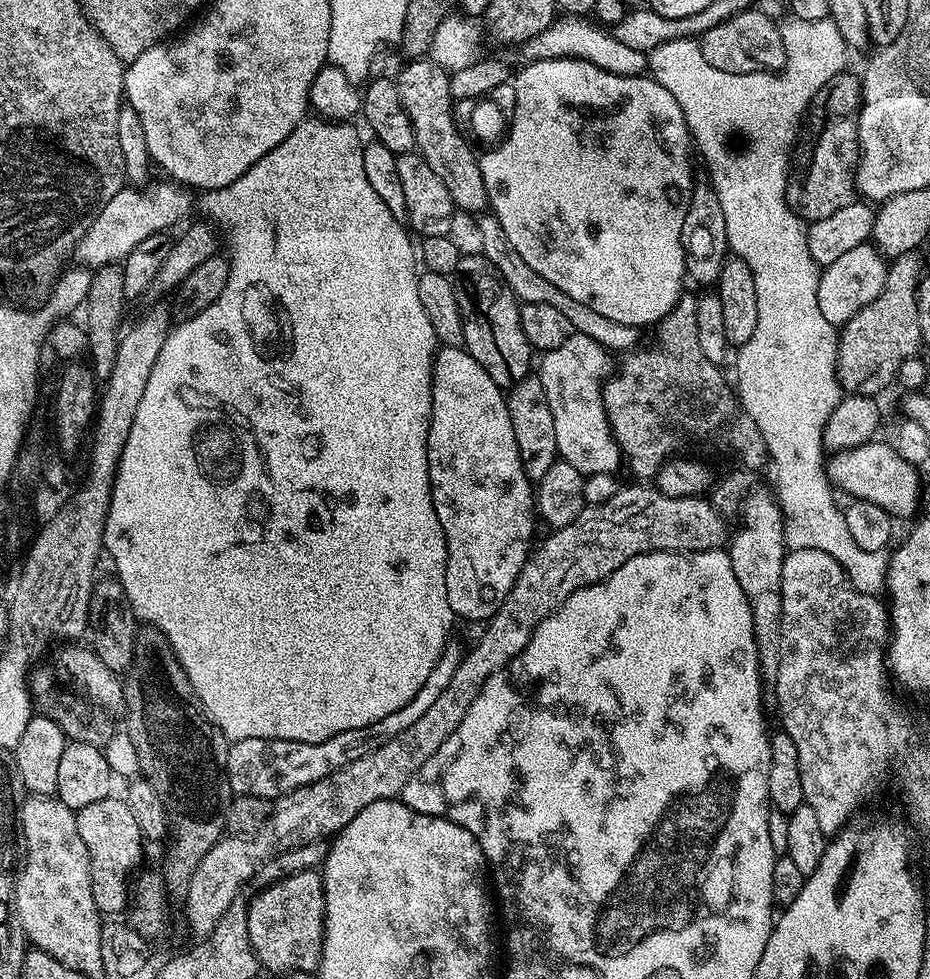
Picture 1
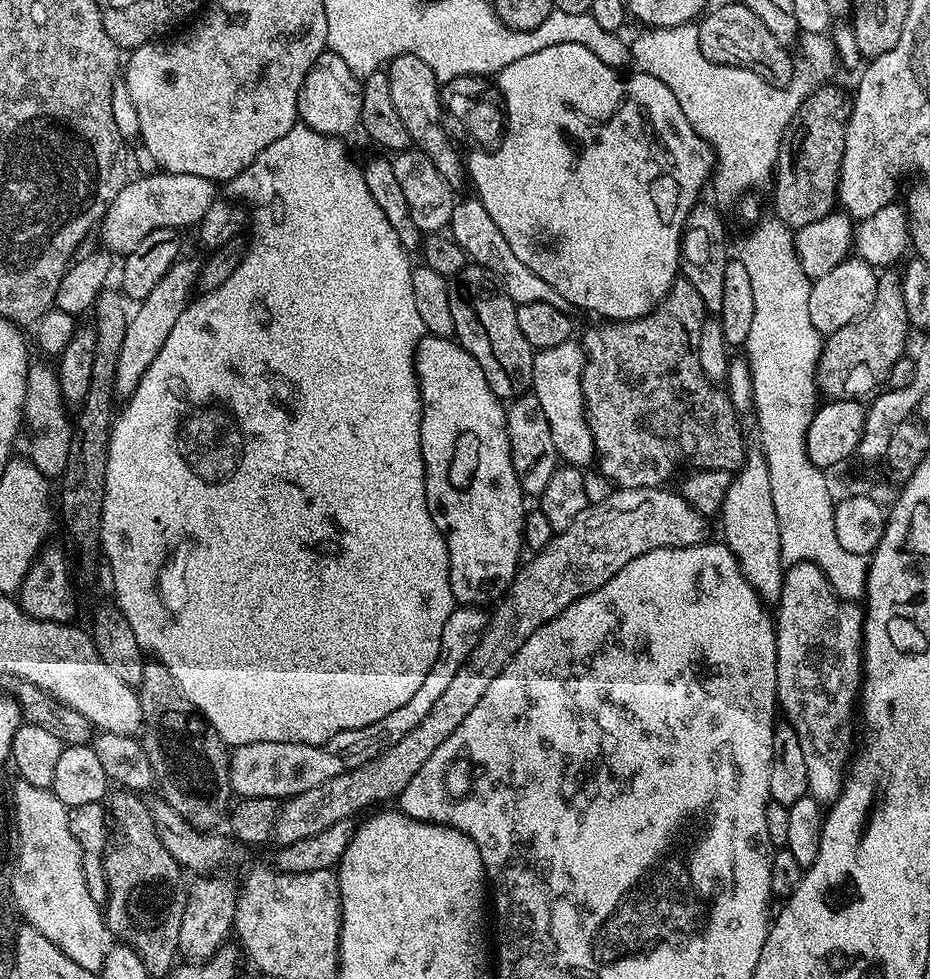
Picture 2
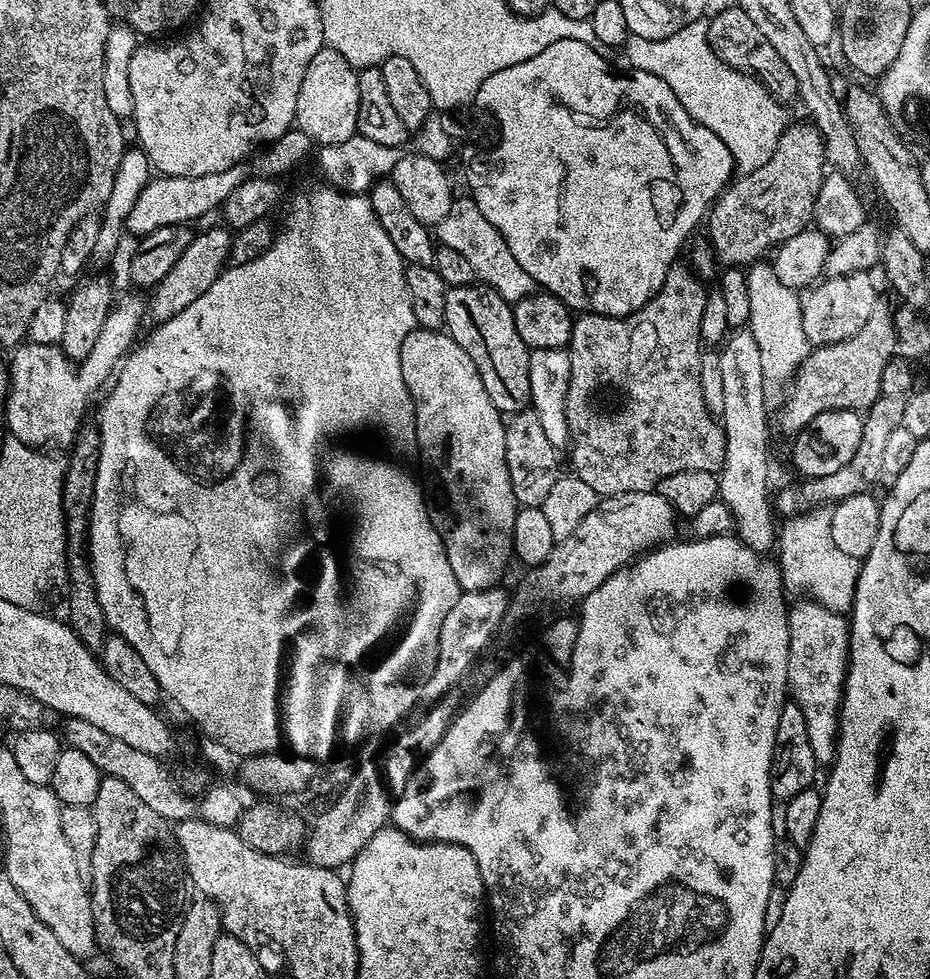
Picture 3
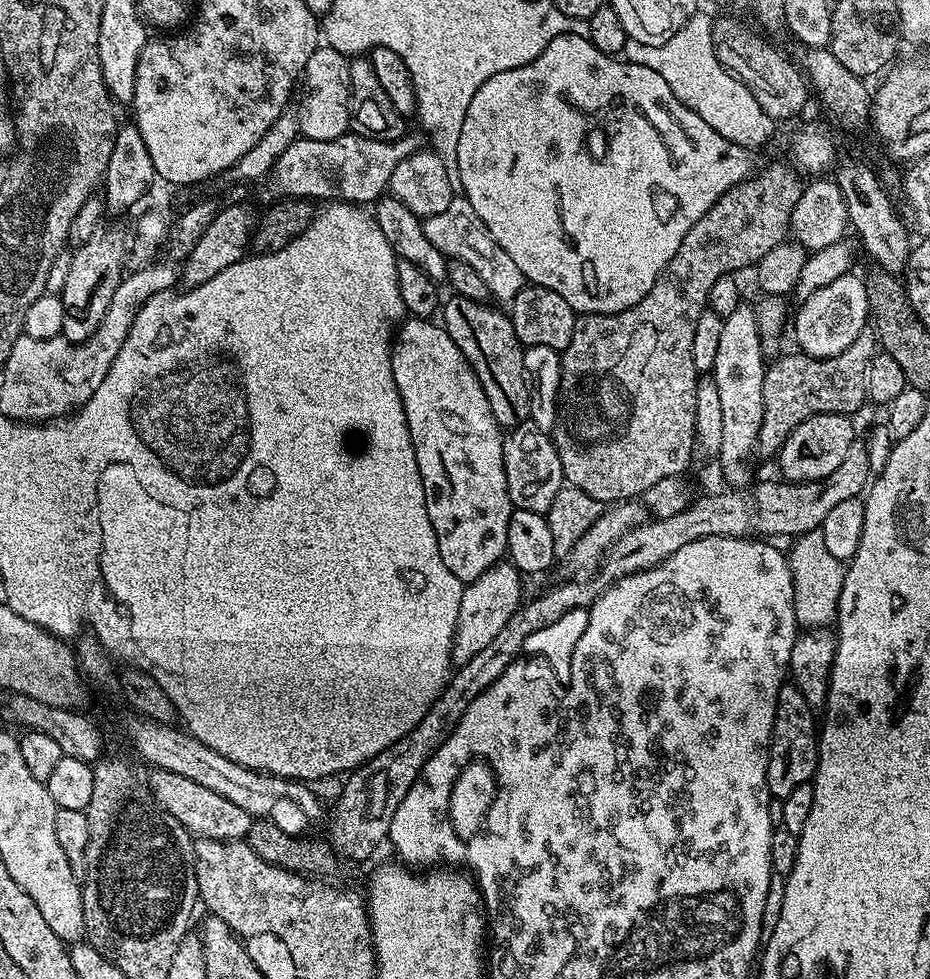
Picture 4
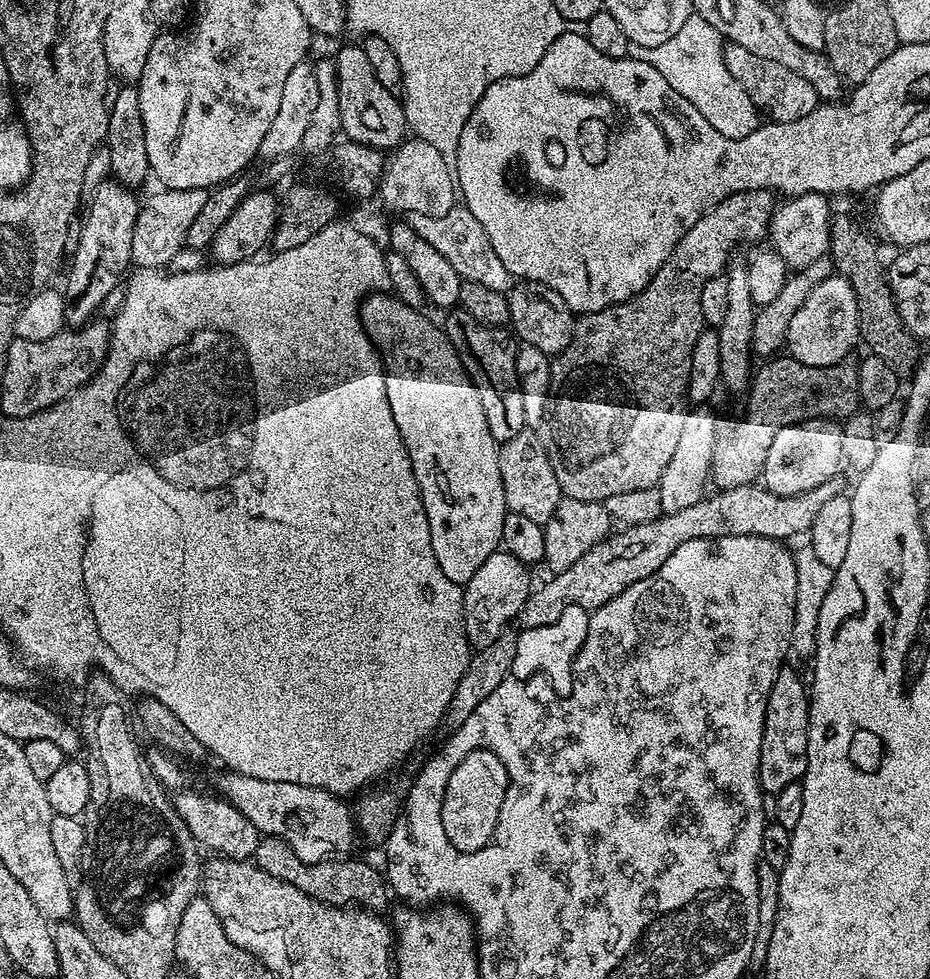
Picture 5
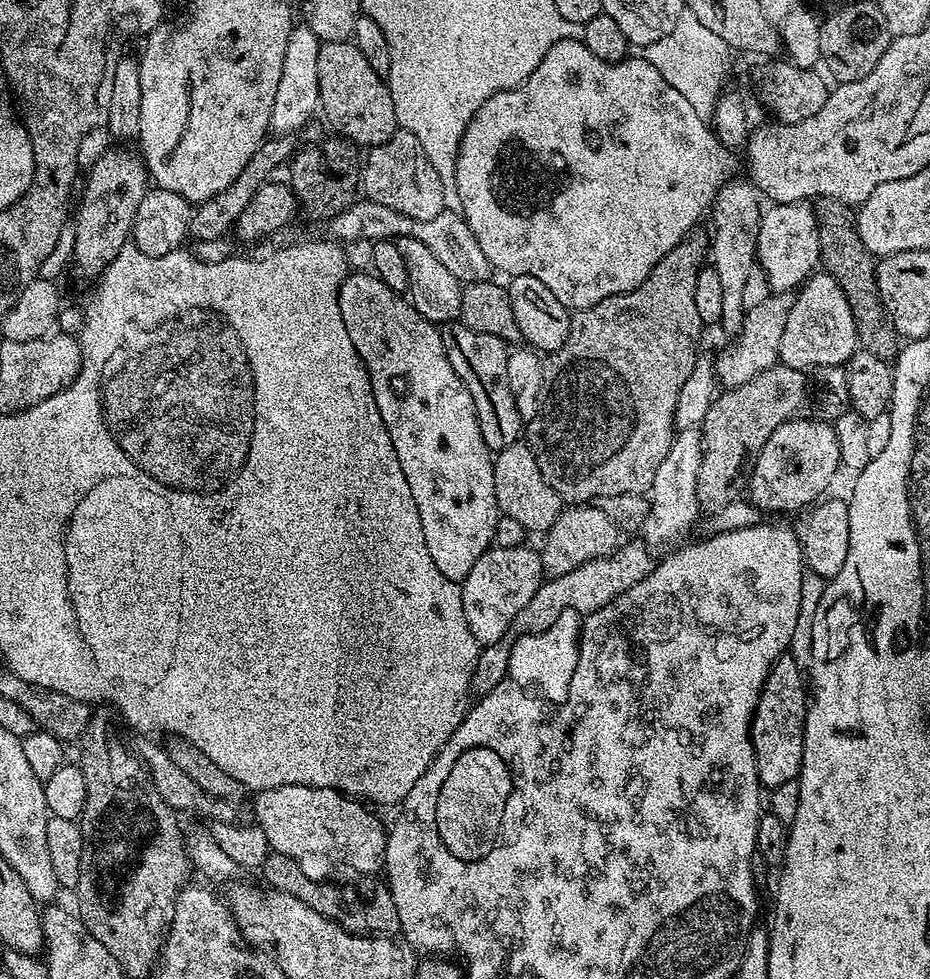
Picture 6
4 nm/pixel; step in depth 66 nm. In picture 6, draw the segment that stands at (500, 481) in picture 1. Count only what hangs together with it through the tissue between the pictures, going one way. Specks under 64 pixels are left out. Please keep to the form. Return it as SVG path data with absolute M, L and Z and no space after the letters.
M371 271L355 272L345 276L343 284L340 285L340 313L342 322L346 322L346 334L350 334L350 342L354 342L354 350L358 350L362 362L368 367L374 402L378 406L378 414L382 414L382 422L386 422L390 442L394 442L394 454L398 454L402 474L406 474L406 482L410 482L410 494L414 494L414 502L418 506L418 518L422 518L422 534L426 534L426 546L430 549L430 558L434 558L434 566L438 566L438 570L442 570L446 578L463 582L470 574L470 570L474 570L474 562L478 562L478 558L482 558L482 554L493 547L495 527L498 526L498 520L502 515L494 492L494 466L492 465L494 453L482 438L482 430L478 426L478 414L474 410L474 398L470 398L470 390L466 390L462 378L458 378L458 374L454 374L454 366L450 366L450 358L446 356L446 346L440 337L440 328L431 320L422 318L422 314L418 314L418 310L412 305L411 299L390 290L390 286L386 286L386 282L382 282Z

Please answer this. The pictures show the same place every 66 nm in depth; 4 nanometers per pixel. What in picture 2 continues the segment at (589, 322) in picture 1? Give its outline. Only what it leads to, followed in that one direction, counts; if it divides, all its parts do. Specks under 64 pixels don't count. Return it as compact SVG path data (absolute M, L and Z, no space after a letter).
M461 199L452 212L450 225L452 239L457 240L464 247L465 252L475 263L487 268L493 276L499 279L508 292L508 297L516 305L526 302L550 302L550 306L571 313L573 311L572 304L566 302L566 298L562 298L562 294L558 294L558 290L554 290L554 286L550 286L550 282L538 278L538 274L534 274L534 270L530 270L530 266L522 266L522 262L518 262L514 250L510 250L506 238L502 238L502 230L498 230L498 226L494 226L494 218L490 218L490 214L486 214L486 206L482 206L480 199L471 199L464 201Z

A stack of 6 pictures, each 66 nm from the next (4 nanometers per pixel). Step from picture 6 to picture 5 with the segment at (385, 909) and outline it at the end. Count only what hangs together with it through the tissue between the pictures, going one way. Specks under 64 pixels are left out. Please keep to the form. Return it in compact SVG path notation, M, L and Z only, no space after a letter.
M264 836L258 842L254 863L256 867L266 870L266 874L274 874L274 878L282 878L282 882L290 882L290 886L298 886L304 894L329 904L335 908L347 908L352 905L363 906L373 913L383 913L388 904L390 888L385 877L380 876L364 860L348 860L352 858L329 858L317 864L307 864L290 850L285 840L276 836Z

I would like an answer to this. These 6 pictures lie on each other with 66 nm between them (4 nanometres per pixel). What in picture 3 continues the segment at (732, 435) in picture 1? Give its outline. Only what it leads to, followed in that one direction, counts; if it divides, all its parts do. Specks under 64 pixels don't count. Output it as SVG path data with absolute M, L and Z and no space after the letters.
M677 262L668 271L666 282L662 282L662 286L650 298L650 302L646 302L646 306L634 310L628 316L598 316L594 312L585 312L573 319L572 337L568 340L566 349L572 374L568 379L566 400L568 430L571 433L571 471L578 478L582 478L582 482L586 482L586 486L590 486L590 490L594 490L597 497L605 498L636 491L650 492L664 478L669 478L670 475L677 474L678 471L704 470L716 474L724 467L724 459L726 458L724 425L706 406L706 398L702 396L702 382L700 381L700 353L702 351L700 331L702 330L702 310L706 310L708 294L709 289L706 287L705 281L691 271L687 263Z

